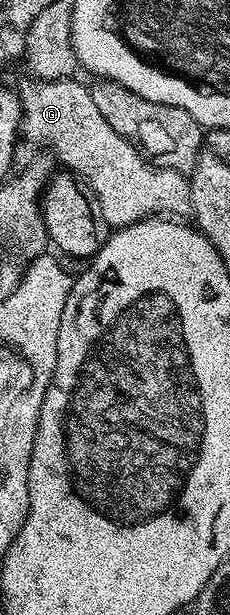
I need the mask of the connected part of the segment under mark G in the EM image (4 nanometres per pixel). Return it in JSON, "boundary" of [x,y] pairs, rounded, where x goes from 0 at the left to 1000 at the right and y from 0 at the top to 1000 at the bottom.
{"boundary":[[[130,130],[78,141],[100,172],[91,218],[152,231],[222,231],[235,255],[304,281],[348,288],[439,332],[470,369],[513,371],[678,351],[813,351],[830,346],[830,298],[809,281],[643,267],[587,236],[543,228],[422,182],[391,145],[343,130],[226,133]]]}

